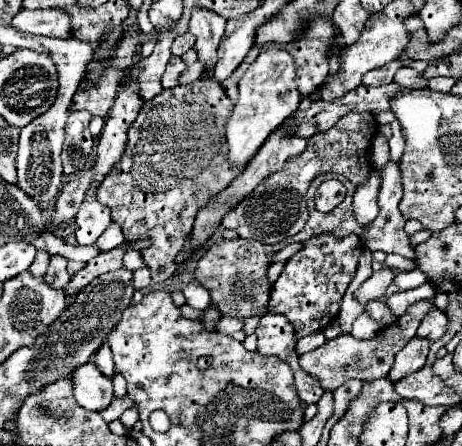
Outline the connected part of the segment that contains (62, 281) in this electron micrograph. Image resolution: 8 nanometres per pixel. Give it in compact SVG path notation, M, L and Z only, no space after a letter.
M52 257L44 281L54 289L66 289L70 279L72 279L72 275L66 269L66 259L64 257Z

